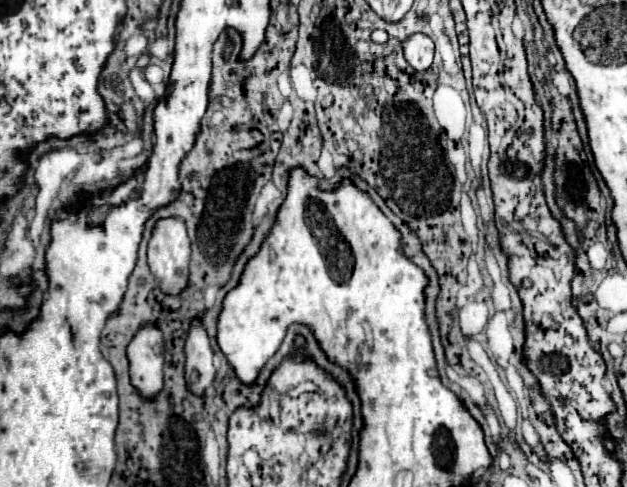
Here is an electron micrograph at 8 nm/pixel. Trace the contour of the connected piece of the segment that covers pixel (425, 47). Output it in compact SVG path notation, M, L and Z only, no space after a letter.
M416 33L410 35L404 43L404 57L406 61L416 69L416 71L426 71L432 65L432 57L434 57L434 43L428 35Z

